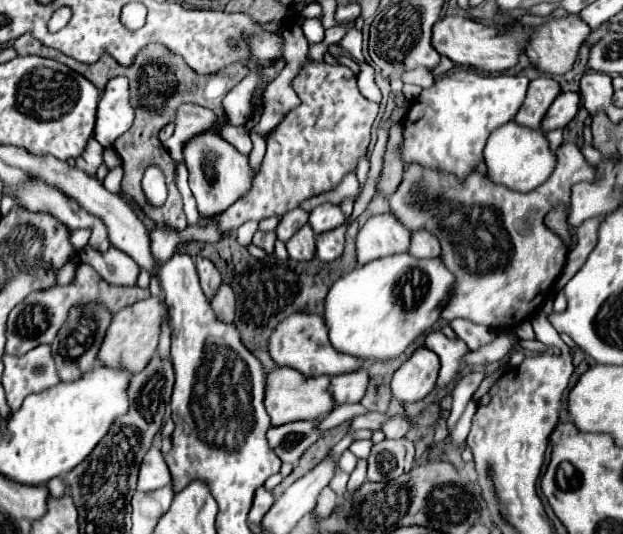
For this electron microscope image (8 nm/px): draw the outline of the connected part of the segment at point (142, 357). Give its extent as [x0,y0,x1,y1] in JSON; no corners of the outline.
[100,296,168,374]

